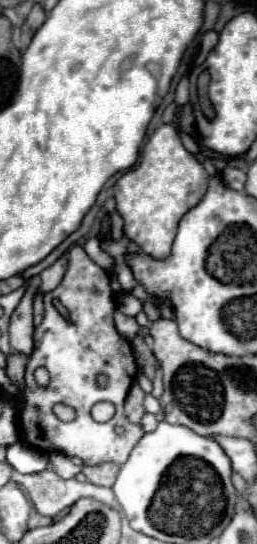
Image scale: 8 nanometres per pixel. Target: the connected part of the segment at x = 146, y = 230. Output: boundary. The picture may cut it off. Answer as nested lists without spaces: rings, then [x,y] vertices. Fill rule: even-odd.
[[[171,123],[157,127],[143,147],[141,163],[125,171],[117,187],[113,187],[117,213],[125,223],[125,235],[153,259],[169,257],[179,219],[191,207],[199,205],[199,199],[203,199],[207,191],[207,183],[209,175],[205,167],[183,147],[175,127]]]

